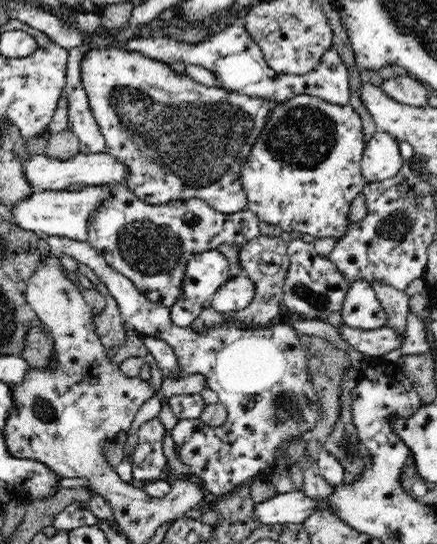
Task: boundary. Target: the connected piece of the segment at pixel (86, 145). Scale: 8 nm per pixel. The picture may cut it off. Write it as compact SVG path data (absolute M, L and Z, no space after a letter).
M87 41L69 50L64 88L68 103L68 130L78 137L80 153L85 155L107 151L105 138L93 117L87 93L81 86L80 63L93 48Z

